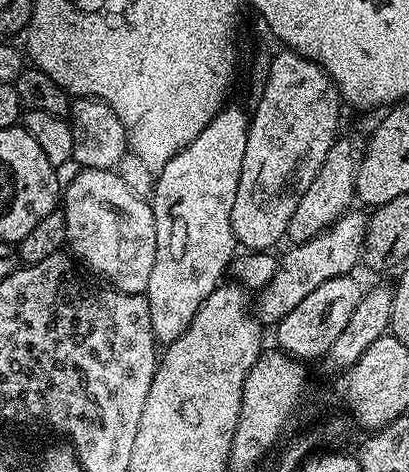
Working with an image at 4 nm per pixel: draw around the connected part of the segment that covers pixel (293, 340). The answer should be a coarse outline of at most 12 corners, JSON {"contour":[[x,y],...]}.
{"contour":[[351,274],[322,281],[275,328],[279,350],[327,356],[358,309]]}

